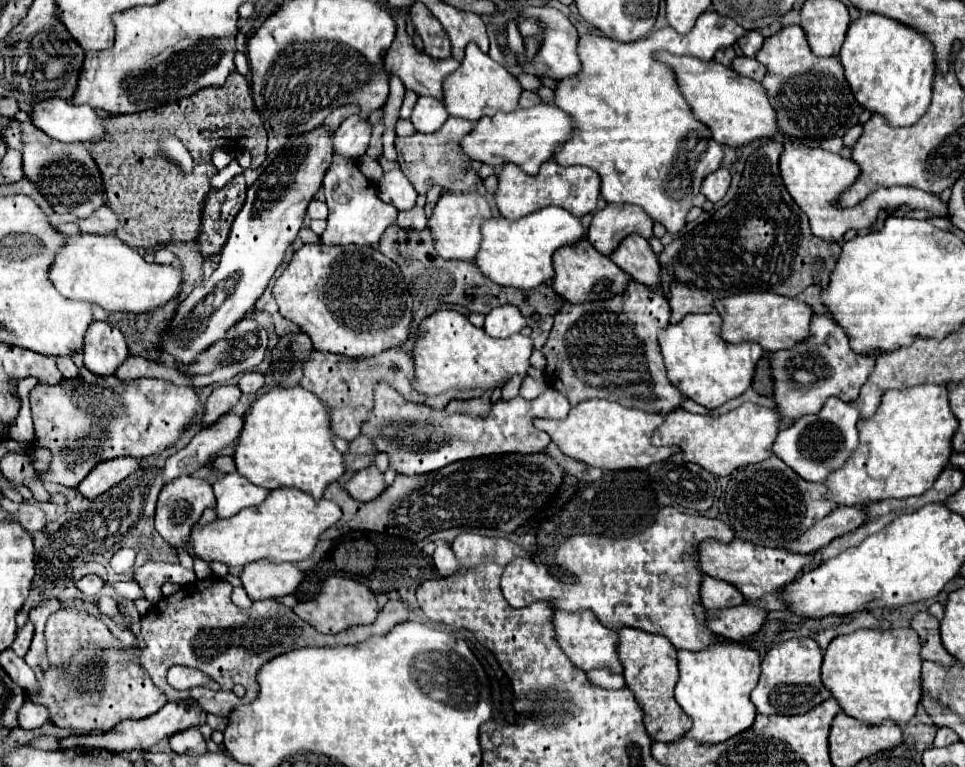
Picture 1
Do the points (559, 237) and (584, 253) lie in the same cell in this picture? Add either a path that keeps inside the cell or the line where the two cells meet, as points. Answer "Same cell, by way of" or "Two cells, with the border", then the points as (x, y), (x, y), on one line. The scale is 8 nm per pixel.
Two cells, with the border (551, 283), (555, 278), (555, 251), (566, 246), (575, 245), (575, 243), (579, 243), (579, 241), (586, 238)

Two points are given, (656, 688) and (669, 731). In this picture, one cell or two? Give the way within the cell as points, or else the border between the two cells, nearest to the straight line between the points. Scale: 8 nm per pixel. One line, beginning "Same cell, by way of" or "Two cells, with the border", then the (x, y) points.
Same cell, by way of (674, 712)

